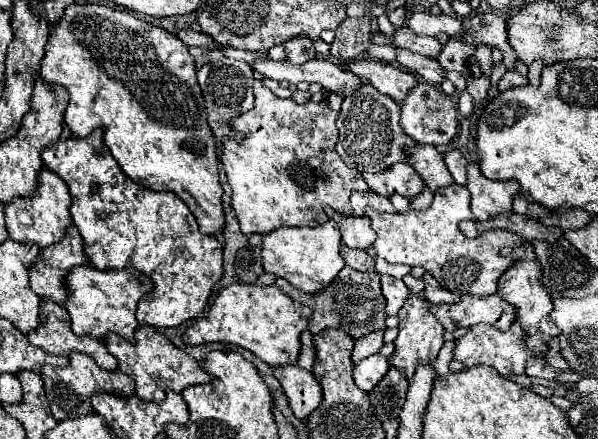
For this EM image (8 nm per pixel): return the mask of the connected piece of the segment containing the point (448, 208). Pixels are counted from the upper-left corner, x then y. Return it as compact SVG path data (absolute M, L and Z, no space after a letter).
M457 184L447 186L441 194L435 194L429 210L407 210L397 214L373 212L367 210L365 216L371 220L371 228L377 234L373 244L377 256L385 258L389 264L409 264L425 268L445 290L457 294L473 294L473 296L489 296L497 292L499 276L511 268L513 258L501 256L503 248L523 246L527 244L513 232L489 232L477 238L467 238L459 230L459 222L473 220L473 212L469 208L469 190Z

